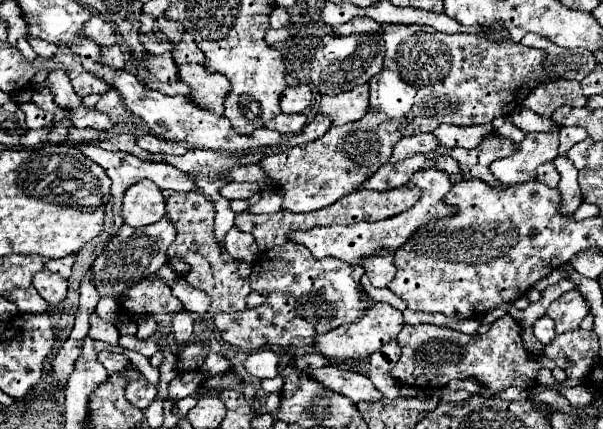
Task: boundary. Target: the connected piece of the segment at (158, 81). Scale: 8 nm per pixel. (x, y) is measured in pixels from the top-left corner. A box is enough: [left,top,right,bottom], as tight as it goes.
[132,52,192,98]

